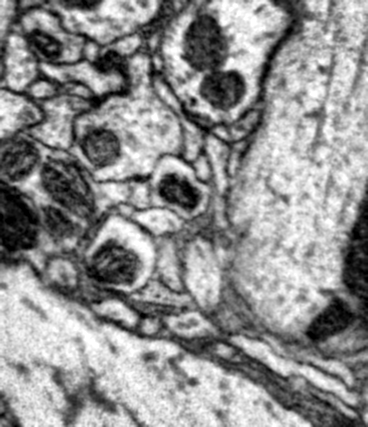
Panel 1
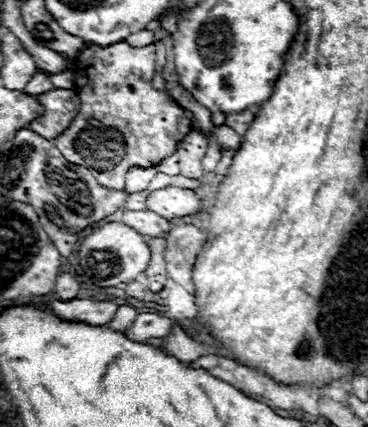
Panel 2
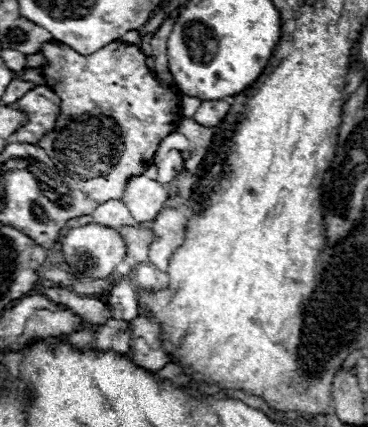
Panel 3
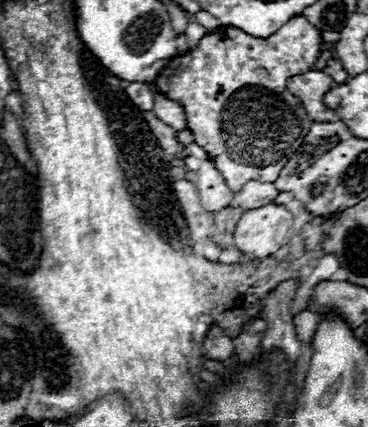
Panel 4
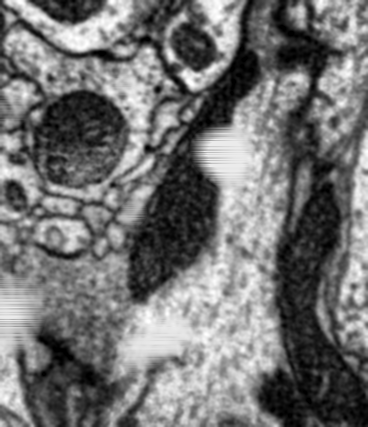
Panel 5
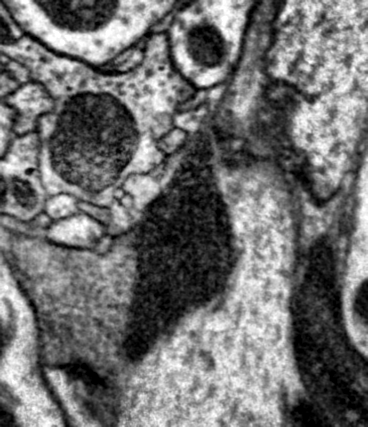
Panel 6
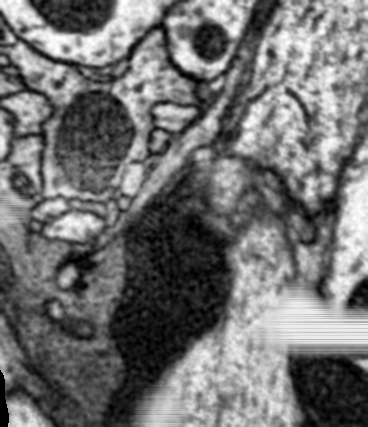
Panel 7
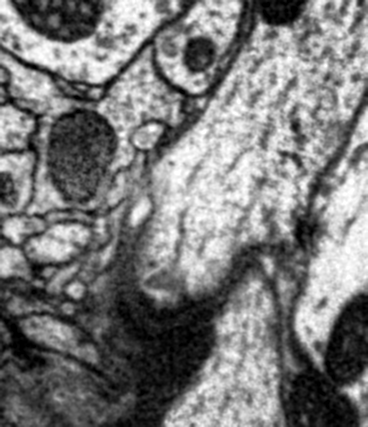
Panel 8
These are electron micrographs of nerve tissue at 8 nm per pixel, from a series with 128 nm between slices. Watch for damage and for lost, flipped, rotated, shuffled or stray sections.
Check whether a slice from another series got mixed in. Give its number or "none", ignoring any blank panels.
none

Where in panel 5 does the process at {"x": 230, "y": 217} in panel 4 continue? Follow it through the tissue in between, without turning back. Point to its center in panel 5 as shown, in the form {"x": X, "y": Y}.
{"x": 98, "y": 217}

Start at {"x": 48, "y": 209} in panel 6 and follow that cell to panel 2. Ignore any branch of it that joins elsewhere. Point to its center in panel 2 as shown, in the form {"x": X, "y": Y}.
{"x": 147, "y": 223}

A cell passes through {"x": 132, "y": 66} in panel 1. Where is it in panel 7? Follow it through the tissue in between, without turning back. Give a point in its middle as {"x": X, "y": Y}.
{"x": 96, "y": 130}

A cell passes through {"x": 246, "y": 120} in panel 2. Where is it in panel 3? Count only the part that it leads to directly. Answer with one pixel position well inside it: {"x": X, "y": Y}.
{"x": 211, "y": 114}

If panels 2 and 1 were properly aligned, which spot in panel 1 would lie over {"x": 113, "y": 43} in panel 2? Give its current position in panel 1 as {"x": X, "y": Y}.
{"x": 114, "y": 43}

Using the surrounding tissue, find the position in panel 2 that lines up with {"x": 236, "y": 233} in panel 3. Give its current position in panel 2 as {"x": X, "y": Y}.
{"x": 244, "y": 239}

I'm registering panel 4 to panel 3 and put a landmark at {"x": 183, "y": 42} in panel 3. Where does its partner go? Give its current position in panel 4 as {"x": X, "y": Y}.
{"x": 161, "y": 28}

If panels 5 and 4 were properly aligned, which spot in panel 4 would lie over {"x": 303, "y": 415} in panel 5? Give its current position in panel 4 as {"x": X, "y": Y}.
{"x": 38, "y": 400}

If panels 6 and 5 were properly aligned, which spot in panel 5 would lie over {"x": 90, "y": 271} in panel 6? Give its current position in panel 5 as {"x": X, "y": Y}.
{"x": 72, "y": 266}

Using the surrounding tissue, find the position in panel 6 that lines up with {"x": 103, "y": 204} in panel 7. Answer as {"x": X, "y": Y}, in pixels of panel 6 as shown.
{"x": 104, "y": 203}

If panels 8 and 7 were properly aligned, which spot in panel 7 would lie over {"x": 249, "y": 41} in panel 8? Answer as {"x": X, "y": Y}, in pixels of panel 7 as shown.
{"x": 265, "y": 25}

